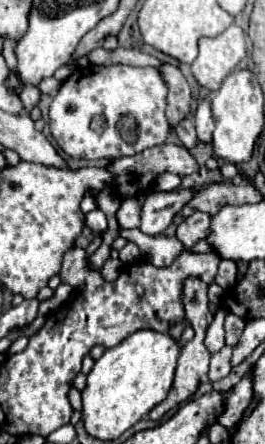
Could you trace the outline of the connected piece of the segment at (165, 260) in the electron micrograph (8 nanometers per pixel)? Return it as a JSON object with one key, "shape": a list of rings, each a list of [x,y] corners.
{"shape":[[[122,227],[118,229],[118,235],[120,235],[120,231],[124,231],[124,237],[126,237],[128,241],[136,243],[136,245],[140,247],[140,251],[144,253],[144,257],[146,257],[150,263],[154,263],[156,267],[166,267],[166,265],[170,265],[170,263],[174,261],[174,255],[178,255],[178,251],[184,249],[182,243],[180,243],[176,237],[160,237],[160,235],[152,237],[152,235],[144,235],[140,229],[122,229]]]}

